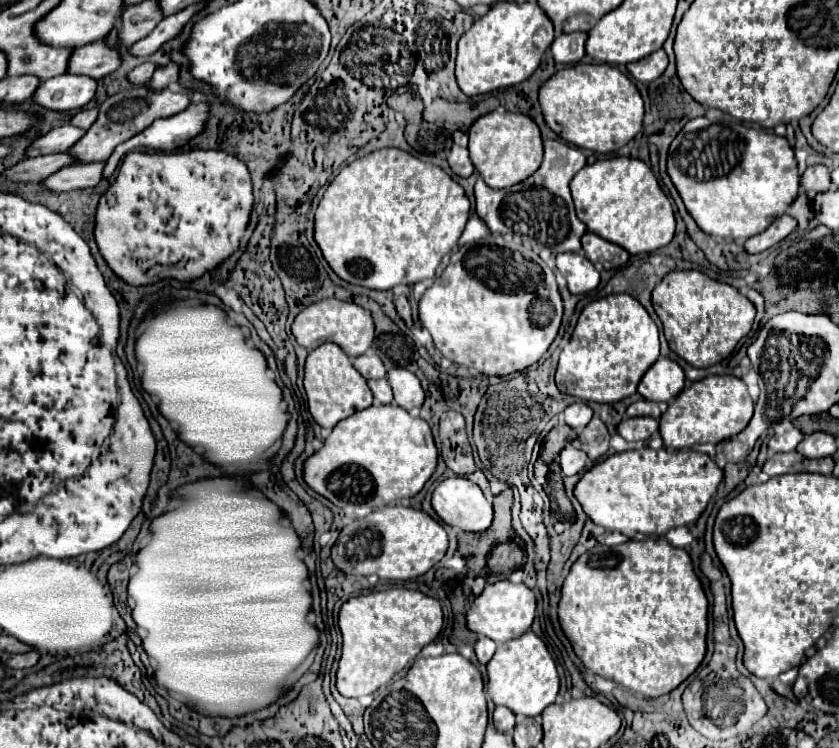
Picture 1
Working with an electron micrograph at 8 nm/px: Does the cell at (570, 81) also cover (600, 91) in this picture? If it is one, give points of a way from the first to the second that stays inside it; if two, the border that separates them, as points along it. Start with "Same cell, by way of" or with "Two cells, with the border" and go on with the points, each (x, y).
Same cell, by way of (585, 83)

